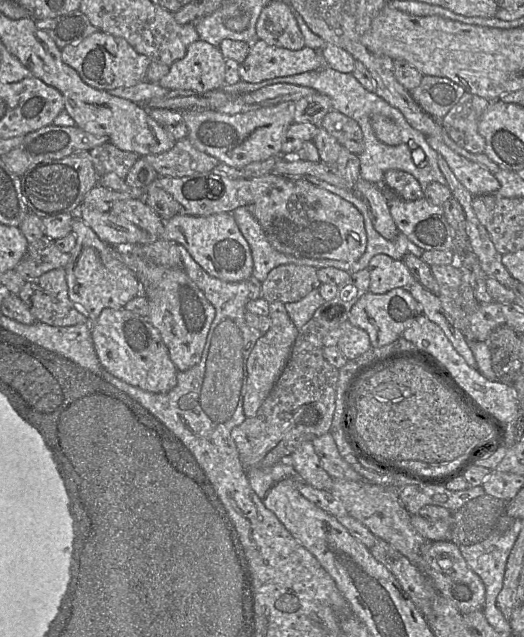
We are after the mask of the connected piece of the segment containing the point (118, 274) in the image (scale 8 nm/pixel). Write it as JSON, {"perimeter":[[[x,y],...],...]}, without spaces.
{"perimeter":[[[74,217],[71,233],[75,235],[76,242],[69,252],[69,260],[64,267],[68,297],[84,312],[88,321],[95,321],[104,308],[124,308],[128,301],[141,293],[138,279],[119,259],[116,247],[102,241],[80,217]]]}

